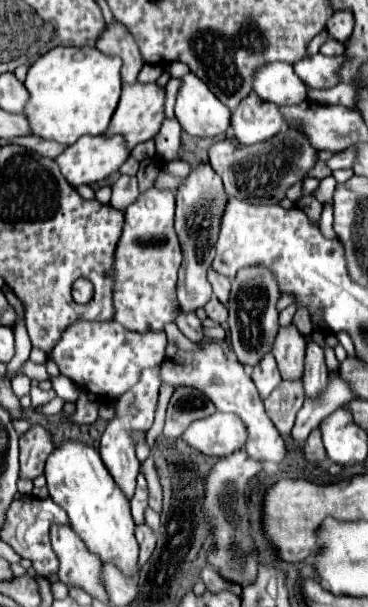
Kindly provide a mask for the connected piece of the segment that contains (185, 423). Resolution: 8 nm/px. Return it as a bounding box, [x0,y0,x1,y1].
[164,388,214,438]

